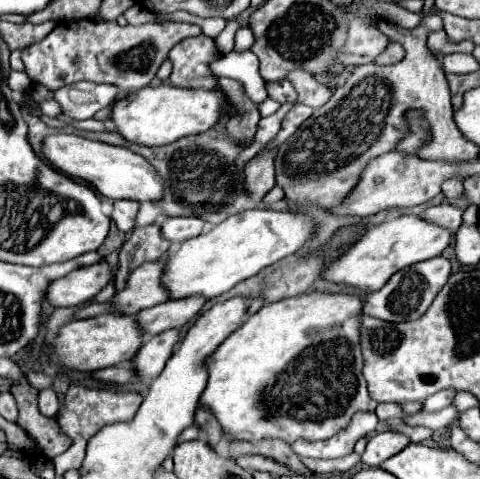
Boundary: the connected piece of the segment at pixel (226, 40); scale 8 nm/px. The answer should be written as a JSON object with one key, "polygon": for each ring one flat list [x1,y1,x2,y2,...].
{"polygon":[[228,21,226,29,224,29,216,39,214,39,218,47,224,47,224,53,228,53,228,51,234,49,234,33,236,33,238,27,240,27,240,25,238,25,236,21]]}

